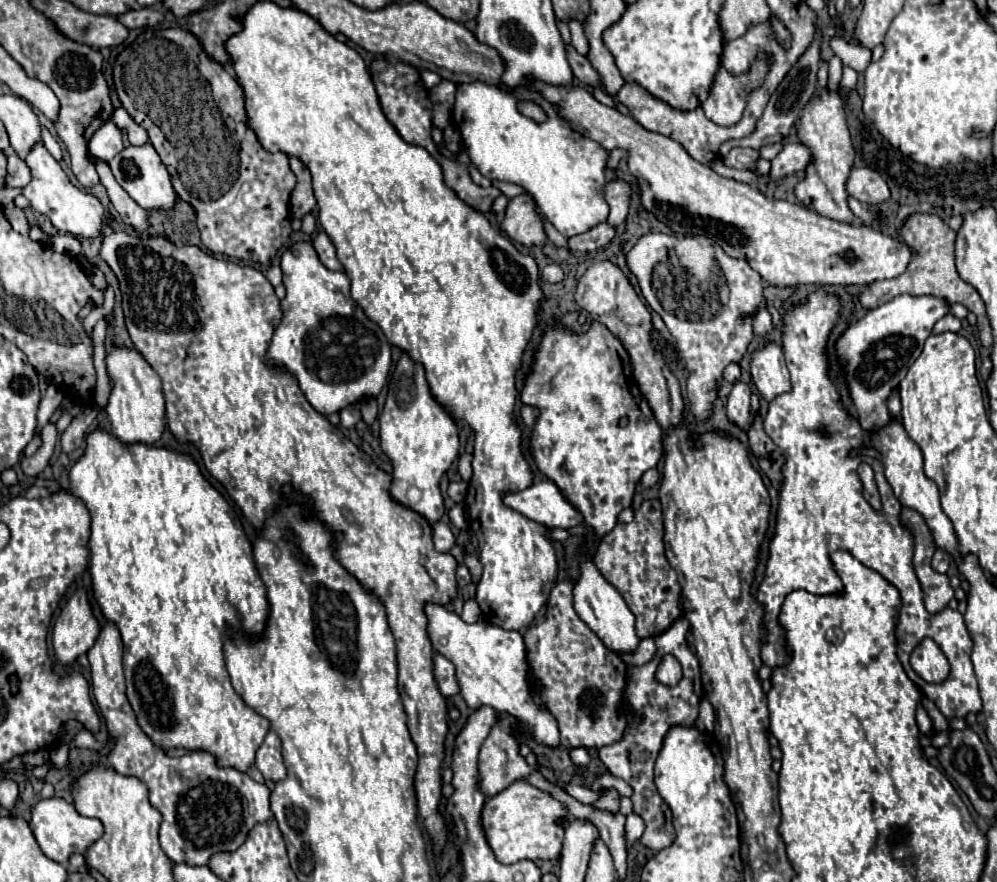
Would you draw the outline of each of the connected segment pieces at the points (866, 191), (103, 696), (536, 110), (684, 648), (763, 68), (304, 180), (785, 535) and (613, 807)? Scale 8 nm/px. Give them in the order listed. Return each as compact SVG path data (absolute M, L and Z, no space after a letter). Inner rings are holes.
M869 167L851 169L851 175L847 179L847 191L851 197L855 197L867 205L885 203L891 197L891 191L889 191L885 179Z
M107 621L95 641L95 645L89 649L89 663L91 663L91 679L93 679L93 693L95 699L99 703L101 715L105 717L107 729L111 733L111 737L117 737L115 749L109 753L109 763L113 765L113 769L121 775L127 777L137 777L139 781L143 781L149 789L149 801L151 805L163 815L163 823L159 829L159 841L163 851L167 853L167 857L173 863L187 863L187 865L207 865L209 859L215 853L233 853L237 851L245 841L249 831L257 825L257 823L265 823L273 819L273 811L269 807L269 797L271 791L253 781L249 775L237 771L237 769L221 769L215 765L215 759L205 753L187 753L183 757L167 757L163 749L151 745L151 739L139 729L137 721L135 721L135 713L125 697L125 679L123 679L123 665L121 665L121 657L123 657L123 641L121 641L121 633L117 629L115 623Z
M519 101L517 107L519 107L519 111L521 111L523 115L531 117L533 121L545 121L545 119L547 119L545 111L543 111L535 101Z
M679 617L679 621L675 621L675 625L671 625L671 629L667 629L667 633L661 633L659 637L655 637L655 643L657 643L655 657L659 657L657 661L663 661L665 655L673 655L683 667L683 677L677 685L669 687L669 685L659 683L655 679L655 673L651 671L651 663L629 669L625 703L631 711L641 713L641 723L637 723L637 725L631 723L625 729L625 735L619 743L599 749L599 757L605 763L605 767L611 771L611 775L625 779L633 787L633 795L631 795L633 811L645 821L645 827L647 827L641 837L641 843L645 843L647 847L651 847L655 851L669 847L675 839L675 829L671 823L671 809L661 799L659 791L653 785L655 759L657 759L659 751L663 749L665 735L669 733L671 727L677 727L677 725L693 727L695 725L695 719L699 713L699 699L703 697L703 691L699 687L701 685L701 667L699 667L697 655L689 649L687 633L689 633L689 621L685 617Z
M759 53L757 59L751 63L749 71L741 75L733 75L721 65L713 79L709 97L701 105L705 115L713 123L725 127L739 123L747 105L747 95L763 85L769 69L771 69L769 53Z
M291 157L291 171L297 177L297 187L291 193L291 215L295 219L303 219L317 203L311 185L311 173L297 157Z
M823 289L811 293L807 297L807 301L803 305L793 307L793 311L789 311L785 315L785 329L783 329L783 353L785 353L785 361L791 373L791 393L785 393L783 397L777 397L775 401L769 403L769 413L765 417L765 433L785 451L787 455L787 463L783 465L783 487L779 493L779 515L777 515L777 527L775 527L775 537L771 539L769 545L769 561L767 561L767 571L765 571L765 579L757 589L757 599L765 605L765 625L767 625L767 639L763 643L763 663L769 667L779 667L791 661L791 653L787 649L787 639L785 639L785 629L779 623L779 613L785 601L785 595L793 593L793 591L807 591L813 595L841 595L843 593L843 583L839 573L833 567L831 561L831 551L849 551L859 563L863 563L865 567L877 571L887 583L891 583L899 595L901 595L901 609L897 615L897 623L895 623L895 637L897 637L897 655L899 661L905 669L905 673L909 675L909 679L939 707L939 711L951 719L951 717L965 717L967 713L979 713L981 711L981 697L979 697L979 689L977 689L977 679L973 673L973 665L971 665L971 649L973 649L973 639L971 633L965 625L965 617L957 611L957 609L943 609L939 613L929 613L923 605L923 591L919 587L919 579L913 571L913 537L911 533L899 523L899 511L901 511L901 503L897 501L897 497L893 495L891 485L887 483L885 475L883 475L883 465L877 459L871 457L851 457L849 451L853 447L863 447L863 431L859 427L859 421L853 419L841 405L839 395L833 387L833 383L827 377L827 359L823 355L825 351L825 343L829 337L831 327L837 321L837 313L839 313L839 301L833 295L827 295ZM861 463L869 463L875 471L875 483L881 495L881 503L883 509L881 511L873 511L871 505L863 499L861 493L861 479L857 475L857 467ZM923 639L933 639L943 655L947 657L951 671L949 677L939 683L939 685L931 685L927 681L923 681L909 665L909 655L913 653L913 649L923 641Z
M599 789L599 799L593 803L593 807L595 809L599 809L599 811L609 811L609 813L613 813L613 815L617 815L619 813L619 793L615 791L615 789Z

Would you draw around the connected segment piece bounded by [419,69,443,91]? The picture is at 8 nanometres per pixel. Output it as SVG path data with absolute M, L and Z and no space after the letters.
M421 69L419 71L419 77L421 77L421 81L423 81L423 85L425 85L425 89L433 89L435 85L439 85L443 79L437 75L437 73L433 73L433 71L427 71L427 69Z

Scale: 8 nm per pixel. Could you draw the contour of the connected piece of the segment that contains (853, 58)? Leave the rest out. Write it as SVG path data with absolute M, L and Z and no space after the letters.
M833 37L831 39L831 47L835 51L835 55L851 69L855 69L857 73L863 73L871 61L871 51L865 47L857 47L851 45L847 41L843 41L841 37Z

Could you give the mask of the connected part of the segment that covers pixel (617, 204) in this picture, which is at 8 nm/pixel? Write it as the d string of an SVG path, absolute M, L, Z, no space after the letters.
M613 181L605 189L605 197L609 201L609 217L607 223L613 227L619 227L625 223L627 213L629 213L629 203L631 203L631 185L627 181Z

